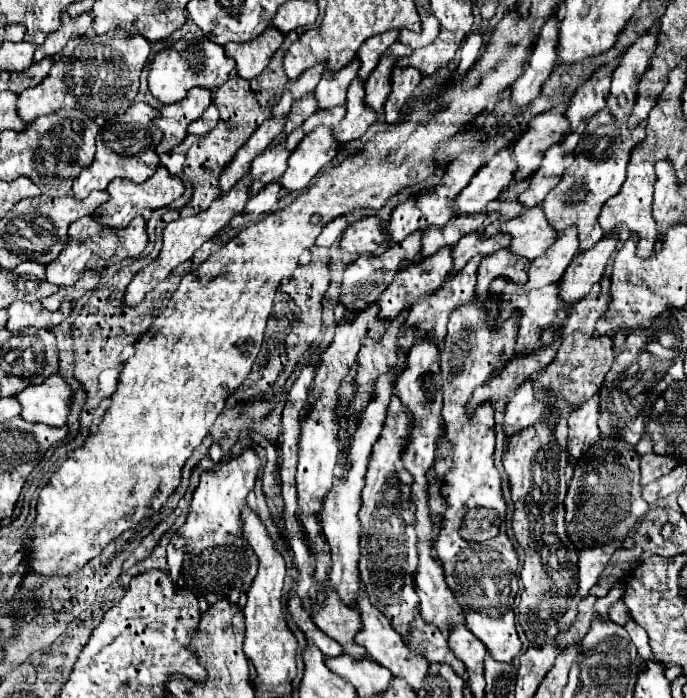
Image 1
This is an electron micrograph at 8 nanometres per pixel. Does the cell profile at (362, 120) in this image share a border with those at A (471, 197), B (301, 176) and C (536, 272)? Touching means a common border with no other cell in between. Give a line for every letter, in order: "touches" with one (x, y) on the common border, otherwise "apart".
A: apart
B: touches (334, 136)
C: apart

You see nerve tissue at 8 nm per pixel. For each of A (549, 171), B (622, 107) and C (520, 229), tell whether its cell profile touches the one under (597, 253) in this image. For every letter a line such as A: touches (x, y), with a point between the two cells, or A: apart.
A: apart
B: touches (593, 244)
C: apart

